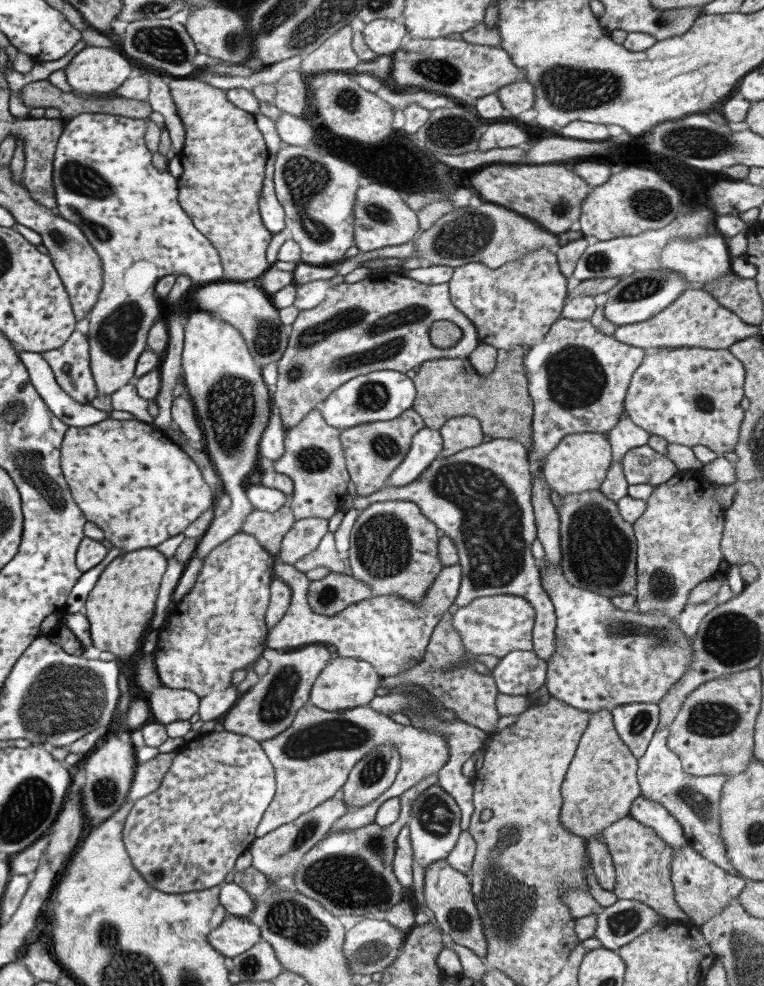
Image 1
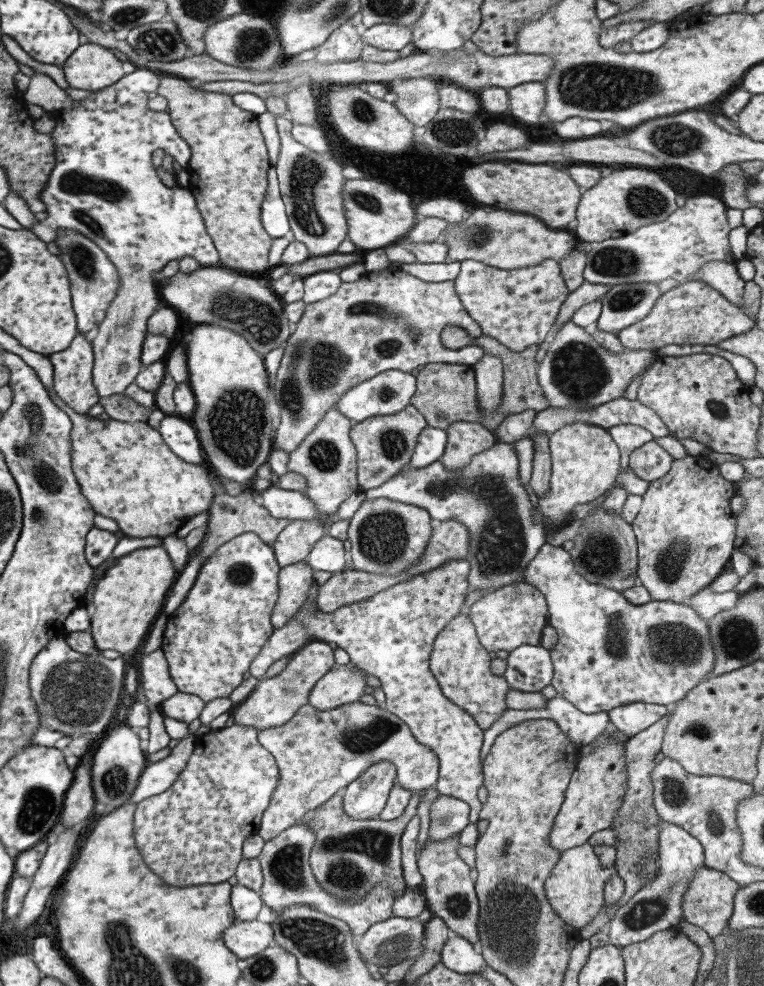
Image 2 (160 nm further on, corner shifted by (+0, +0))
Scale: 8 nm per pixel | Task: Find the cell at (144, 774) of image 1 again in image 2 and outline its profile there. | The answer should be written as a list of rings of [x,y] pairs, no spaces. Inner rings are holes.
[[[194,735],[181,738],[167,757],[158,762],[147,762],[128,801],[136,804],[144,798],[167,790],[176,781],[177,775],[185,769],[195,740]]]

